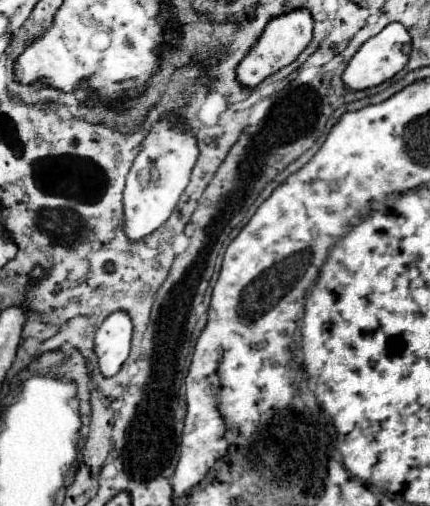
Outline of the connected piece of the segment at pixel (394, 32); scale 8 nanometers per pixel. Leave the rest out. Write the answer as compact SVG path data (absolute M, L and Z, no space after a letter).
M392 22L382 32L378 32L376 36L372 36L360 46L360 50L348 62L348 68L344 70L342 80L348 86L348 90L364 90L370 86L378 86L390 80L396 72L400 72L408 64L410 50L412 50L412 38L408 30L400 22Z

